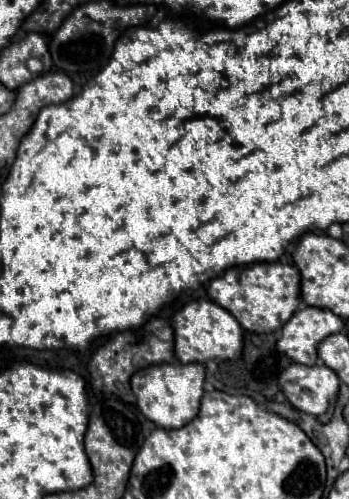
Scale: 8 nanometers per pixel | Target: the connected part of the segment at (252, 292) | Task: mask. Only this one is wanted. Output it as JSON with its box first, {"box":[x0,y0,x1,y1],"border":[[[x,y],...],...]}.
{"box":[207,263,301,333],"border":[[[285,263],[231,267],[223,277],[217,277],[209,283],[207,295],[211,301],[227,309],[243,329],[253,333],[273,333],[291,319],[301,303],[301,275],[297,267]]]}

